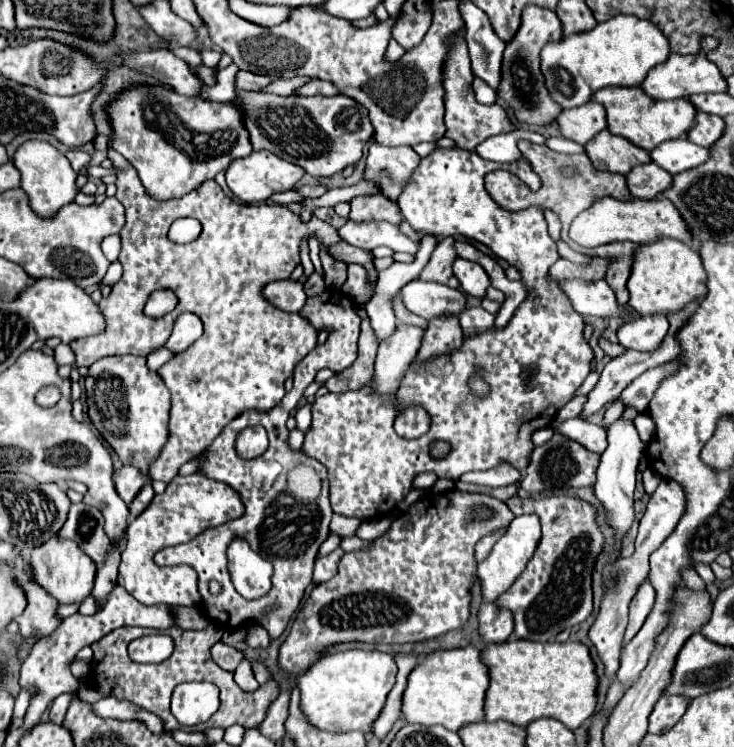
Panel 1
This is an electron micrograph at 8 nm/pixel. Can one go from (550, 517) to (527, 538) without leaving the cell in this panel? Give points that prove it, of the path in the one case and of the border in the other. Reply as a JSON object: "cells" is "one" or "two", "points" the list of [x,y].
{"cells":"two","points":[[497,601],[497,598],[504,594],[521,575],[525,566],[533,557],[542,536],[540,518],[536,514],[515,516]]}

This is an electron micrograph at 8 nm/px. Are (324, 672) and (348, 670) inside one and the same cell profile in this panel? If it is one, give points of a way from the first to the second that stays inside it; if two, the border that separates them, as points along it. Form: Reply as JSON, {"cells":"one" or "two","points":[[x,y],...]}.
{"cells":"one","points":[[336,668]]}

